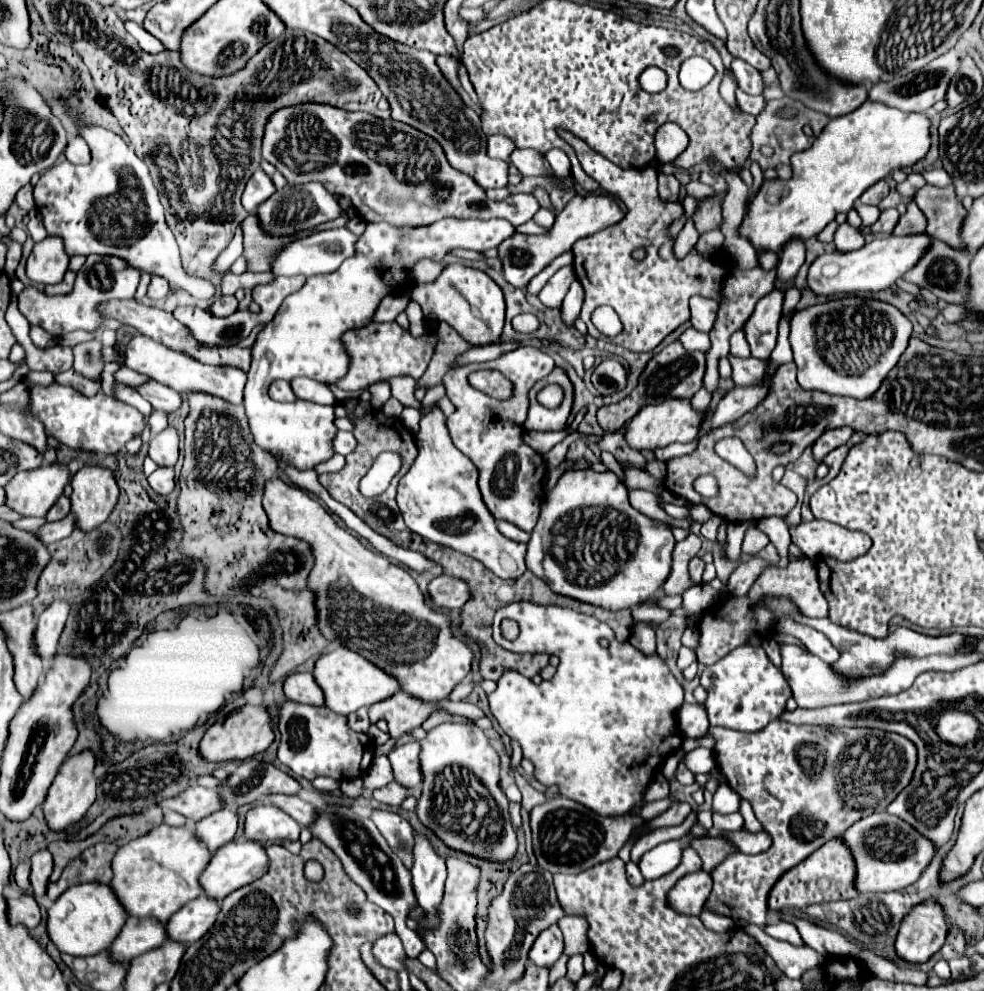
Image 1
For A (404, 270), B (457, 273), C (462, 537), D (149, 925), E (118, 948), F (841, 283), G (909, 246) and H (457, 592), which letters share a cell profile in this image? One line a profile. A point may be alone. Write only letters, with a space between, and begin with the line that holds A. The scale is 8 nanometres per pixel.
A
B
C
D E
F G
H

